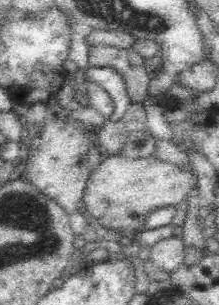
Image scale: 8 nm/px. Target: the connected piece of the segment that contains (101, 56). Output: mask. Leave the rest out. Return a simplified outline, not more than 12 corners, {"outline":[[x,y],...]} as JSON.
{"outline":[[105,41],[89,46],[90,67],[120,75],[130,101],[146,99],[145,58]]}

